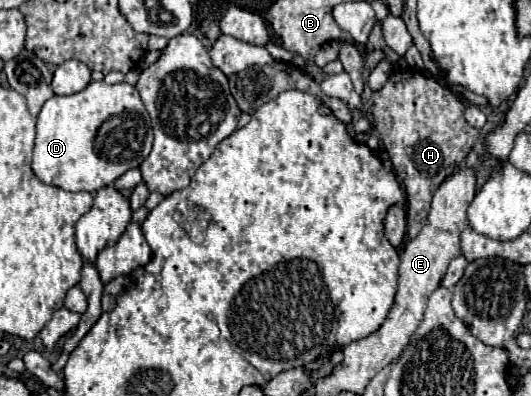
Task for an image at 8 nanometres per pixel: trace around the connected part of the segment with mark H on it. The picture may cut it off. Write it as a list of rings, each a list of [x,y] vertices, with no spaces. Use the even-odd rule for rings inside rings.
[[[398,69],[388,83],[374,93],[374,133],[384,143],[390,161],[396,167],[396,179],[406,193],[408,239],[414,239],[426,225],[432,195],[440,183],[450,177],[472,151],[480,131],[464,119],[464,103],[438,81],[424,77],[414,69]]]

